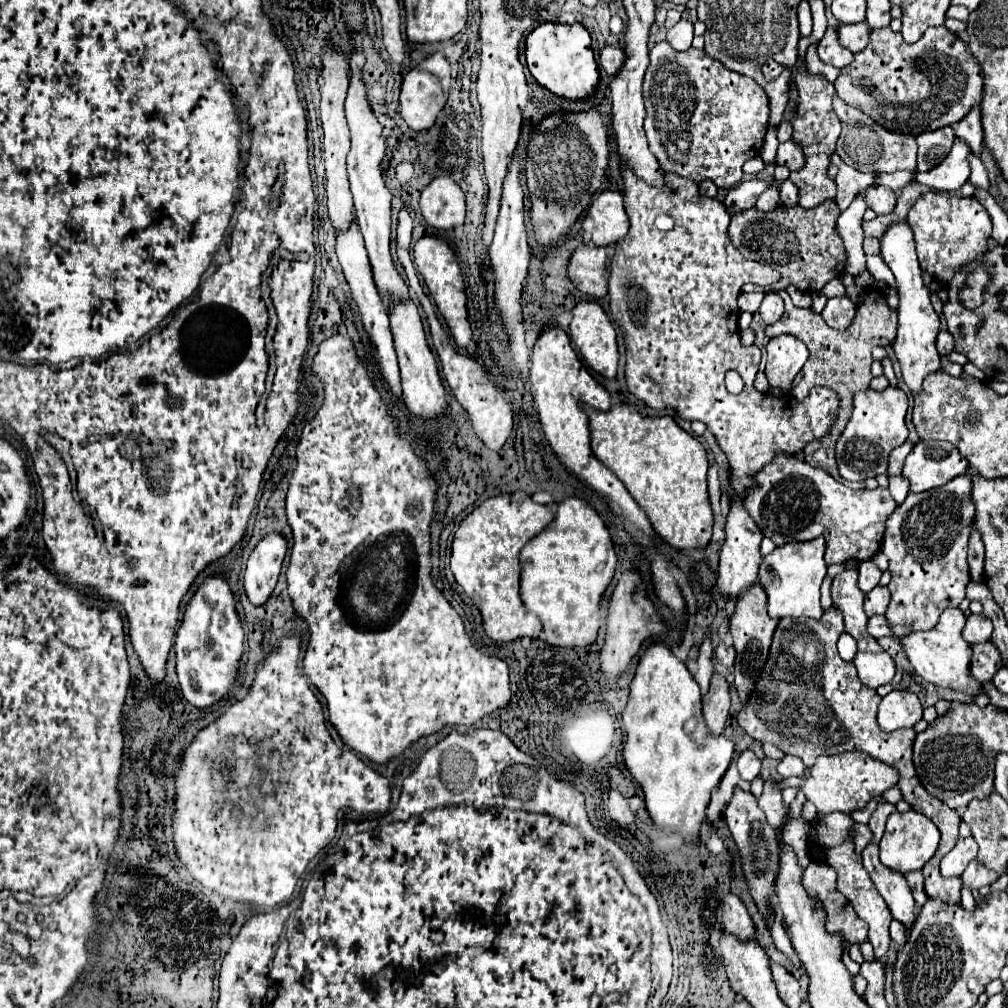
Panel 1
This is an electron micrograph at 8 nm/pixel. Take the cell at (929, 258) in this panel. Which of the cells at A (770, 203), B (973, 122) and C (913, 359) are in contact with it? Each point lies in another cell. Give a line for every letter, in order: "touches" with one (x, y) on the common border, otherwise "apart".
A: apart
B: apart
C: touches (915, 245)

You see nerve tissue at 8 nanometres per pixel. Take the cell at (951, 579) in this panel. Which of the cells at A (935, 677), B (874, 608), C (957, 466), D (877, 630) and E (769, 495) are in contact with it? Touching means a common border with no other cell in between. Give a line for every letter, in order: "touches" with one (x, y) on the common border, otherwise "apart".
A: touches (933, 626)
B: touches (889, 600)
C: touches (940, 485)
D: touches (889, 624)
E: touches (885, 526)

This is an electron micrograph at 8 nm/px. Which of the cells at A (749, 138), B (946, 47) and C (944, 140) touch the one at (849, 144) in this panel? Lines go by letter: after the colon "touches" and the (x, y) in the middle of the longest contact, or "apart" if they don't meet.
A: apart
B: touches (873, 118)
C: touches (916, 153)

